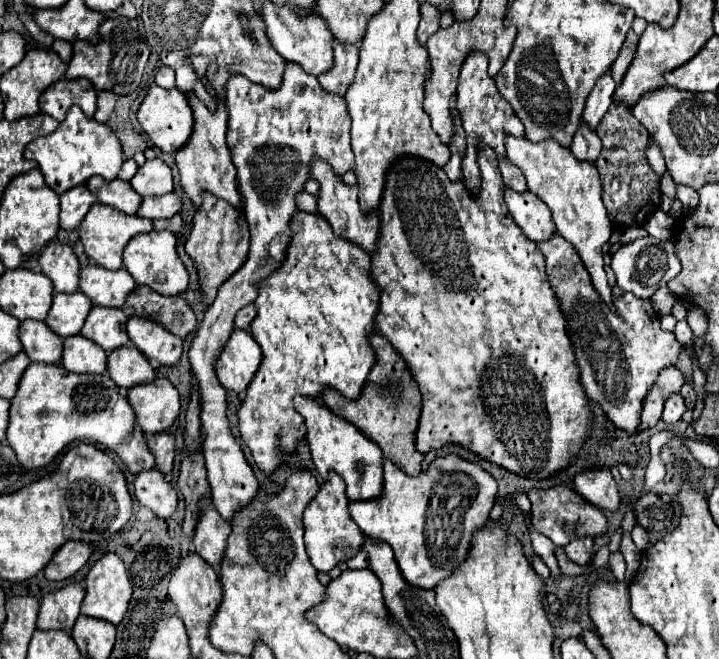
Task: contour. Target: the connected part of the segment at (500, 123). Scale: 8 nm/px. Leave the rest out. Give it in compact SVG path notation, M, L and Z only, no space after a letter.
M472 51L460 71L460 79L458 79L458 111L462 115L462 125L466 131L466 153L464 153L464 161L462 161L462 173L464 173L464 181L468 185L468 189L472 191L476 187L476 147L478 147L478 139L484 139L486 145L490 145L496 153L498 153L498 161L500 161L500 171L504 177L504 185L514 187L516 191L526 191L526 177L522 173L520 167L510 165L508 157L506 157L506 149L504 149L504 135L512 133L512 135L524 135L524 125L522 121L516 117L512 105L502 99L502 95L496 89L494 77L488 75L488 57L482 51Z

